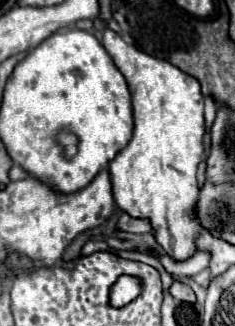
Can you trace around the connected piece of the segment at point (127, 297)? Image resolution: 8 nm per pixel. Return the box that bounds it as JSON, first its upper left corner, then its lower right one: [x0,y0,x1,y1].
[111,275,141,307]

